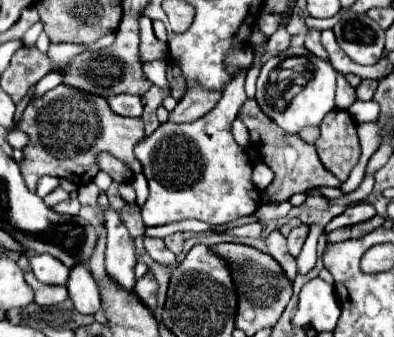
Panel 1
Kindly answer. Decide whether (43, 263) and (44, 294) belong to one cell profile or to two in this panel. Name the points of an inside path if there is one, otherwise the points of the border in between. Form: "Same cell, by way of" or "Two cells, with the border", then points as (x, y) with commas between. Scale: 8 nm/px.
Two cells, with the border (31, 272), (35, 274), (35, 277), (39, 281), (41, 281), (41, 283), (46, 283), (47, 285), (66, 286)

